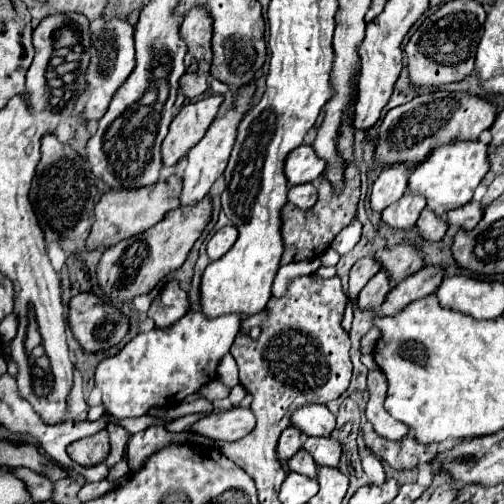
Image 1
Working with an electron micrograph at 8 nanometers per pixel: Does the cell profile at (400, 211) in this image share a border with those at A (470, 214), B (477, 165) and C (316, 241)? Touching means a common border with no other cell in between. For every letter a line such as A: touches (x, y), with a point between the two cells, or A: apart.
A: apart
B: touches (419, 194)
C: apart

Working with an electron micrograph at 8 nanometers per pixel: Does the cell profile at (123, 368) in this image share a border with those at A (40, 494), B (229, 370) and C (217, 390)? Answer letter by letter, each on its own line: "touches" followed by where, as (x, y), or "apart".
A: apart
B: touches (218, 364)
C: touches (206, 383)

